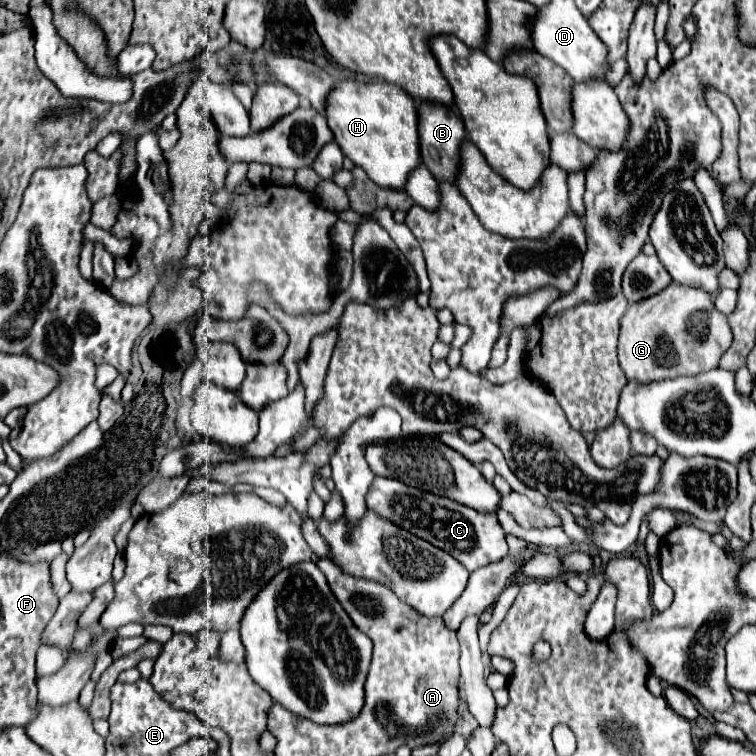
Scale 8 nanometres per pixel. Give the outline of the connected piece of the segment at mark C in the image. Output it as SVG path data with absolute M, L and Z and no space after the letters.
M376 478L366 496L366 504L370 510L376 510L396 526L402 526L414 536L446 550L452 558L466 566L468 572L474 572L476 568L482 568L490 562L498 562L508 554L508 544L494 512L482 514L468 506L452 502L450 498L414 490L412 486L406 486L392 478Z

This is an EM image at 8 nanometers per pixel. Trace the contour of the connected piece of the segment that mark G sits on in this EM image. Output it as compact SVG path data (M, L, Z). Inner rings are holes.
M672 282L662 292L644 298L642 302L630 304L626 314L620 322L620 344L618 344L618 360L628 380L638 382L654 382L664 378L678 378L678 376L692 376L700 372L708 372L712 368L718 368L718 362L722 354L728 350L732 342L732 332L728 326L728 320L722 312L716 310L714 298L706 294L704 290L694 290L692 286L682 286L678 282ZM690 354L696 356L696 360L690 358Z

